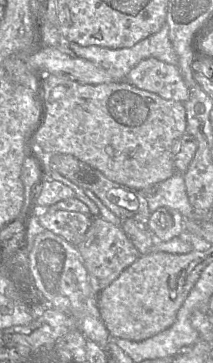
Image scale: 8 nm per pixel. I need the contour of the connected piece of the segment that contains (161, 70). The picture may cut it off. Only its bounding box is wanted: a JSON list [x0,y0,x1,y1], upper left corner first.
[126,58,189,103]

